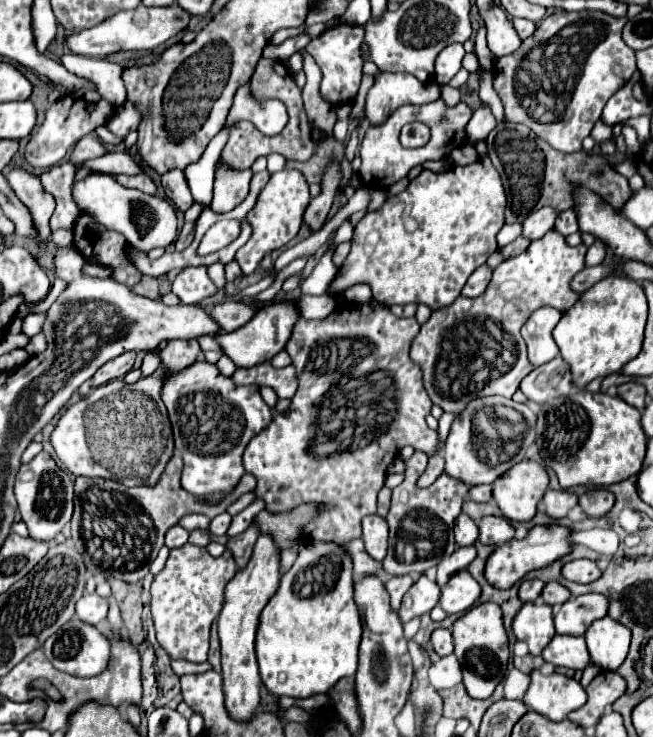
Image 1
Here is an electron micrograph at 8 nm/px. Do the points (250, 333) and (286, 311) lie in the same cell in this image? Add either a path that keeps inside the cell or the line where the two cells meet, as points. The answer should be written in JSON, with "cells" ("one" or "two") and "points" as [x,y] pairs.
{"cells":"one","points":[[266,321]]}

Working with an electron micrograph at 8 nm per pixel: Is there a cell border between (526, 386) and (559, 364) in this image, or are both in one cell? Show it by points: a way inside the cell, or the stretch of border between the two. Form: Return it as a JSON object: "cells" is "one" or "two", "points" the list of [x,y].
{"cells":"one","points":[[534,374]]}

